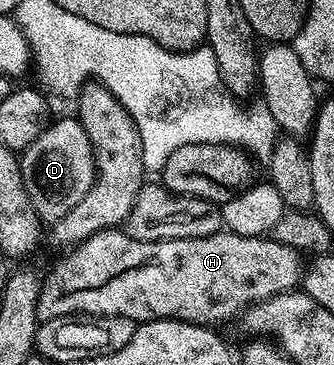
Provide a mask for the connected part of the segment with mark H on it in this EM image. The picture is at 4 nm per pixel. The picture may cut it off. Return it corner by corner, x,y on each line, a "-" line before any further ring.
113,228
93,235
70,253
42,282
37,314
40,322
70,313
93,313
101,317
128,317
137,323
174,319
215,327
218,321
227,321
261,301
298,290
305,274
305,257
300,250
285,247
270,236
242,237
226,231
197,239
138,241
126,231

